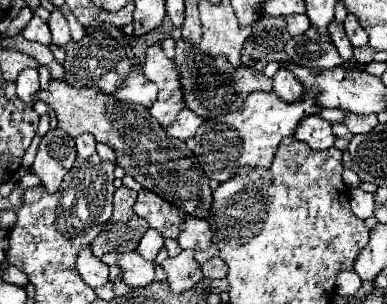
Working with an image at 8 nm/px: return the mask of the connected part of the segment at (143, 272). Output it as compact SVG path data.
M105 253L101 257L105 265L117 265L121 269L121 281L129 287L145 287L155 277L155 265L145 261L139 253Z

